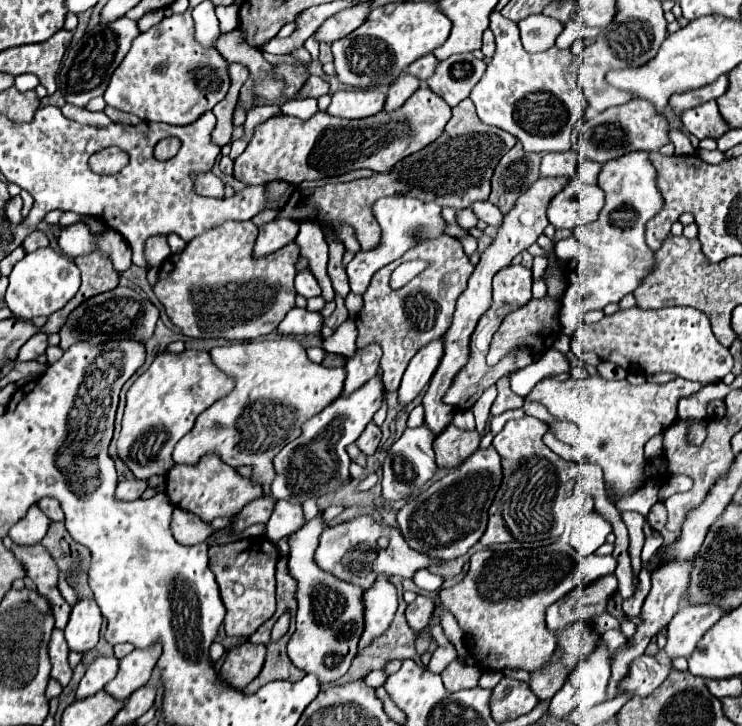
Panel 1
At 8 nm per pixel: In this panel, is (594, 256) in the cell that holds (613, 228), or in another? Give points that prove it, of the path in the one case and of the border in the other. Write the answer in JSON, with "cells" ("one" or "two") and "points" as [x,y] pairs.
{"cells":"one","points":[[613,247]]}

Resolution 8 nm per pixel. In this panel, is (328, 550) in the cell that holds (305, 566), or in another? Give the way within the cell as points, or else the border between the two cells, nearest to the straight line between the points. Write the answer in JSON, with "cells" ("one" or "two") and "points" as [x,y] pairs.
{"cells":"two","points":[[327,527],[322,533],[319,547],[316,547],[315,560],[320,569],[326,570],[328,573],[334,574],[334,577],[351,583]]}

